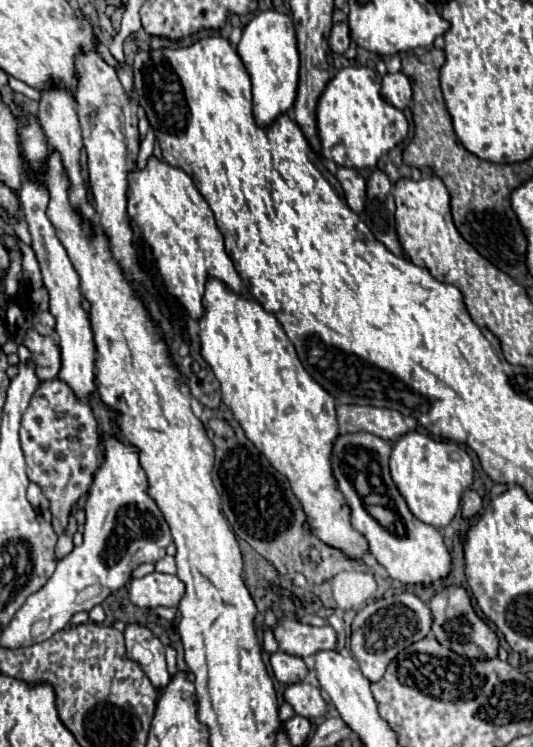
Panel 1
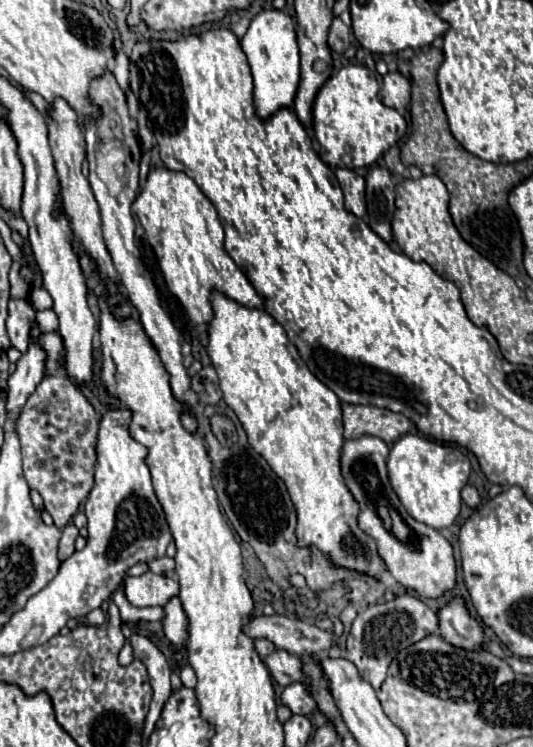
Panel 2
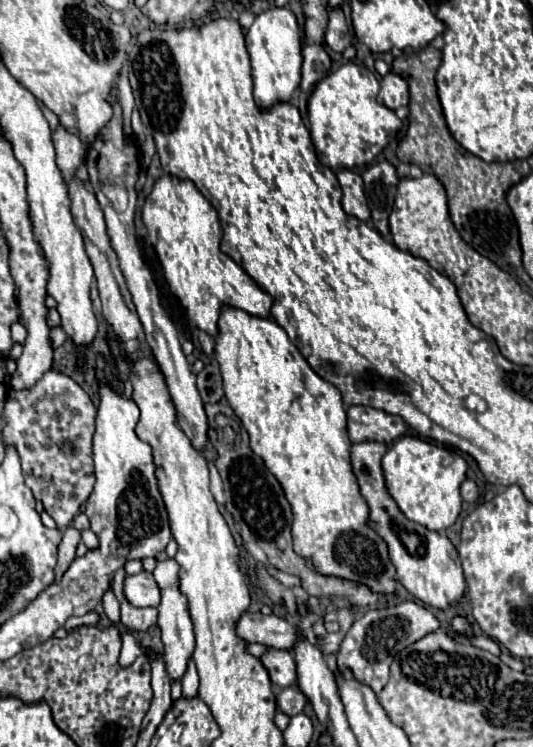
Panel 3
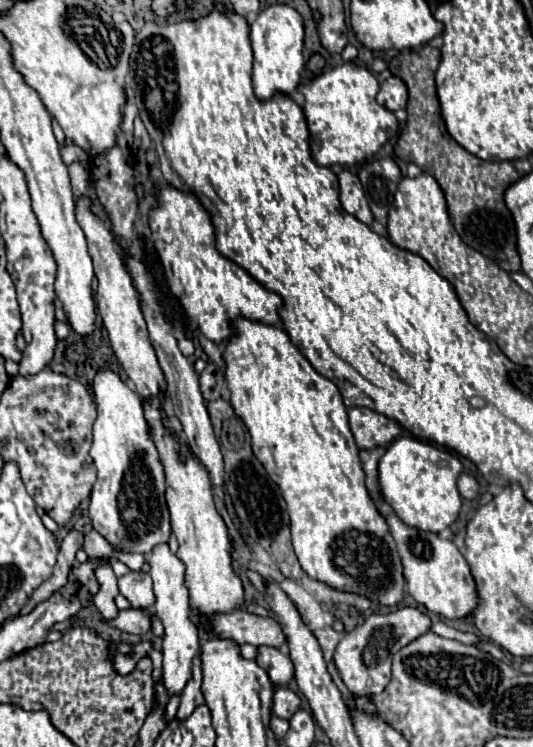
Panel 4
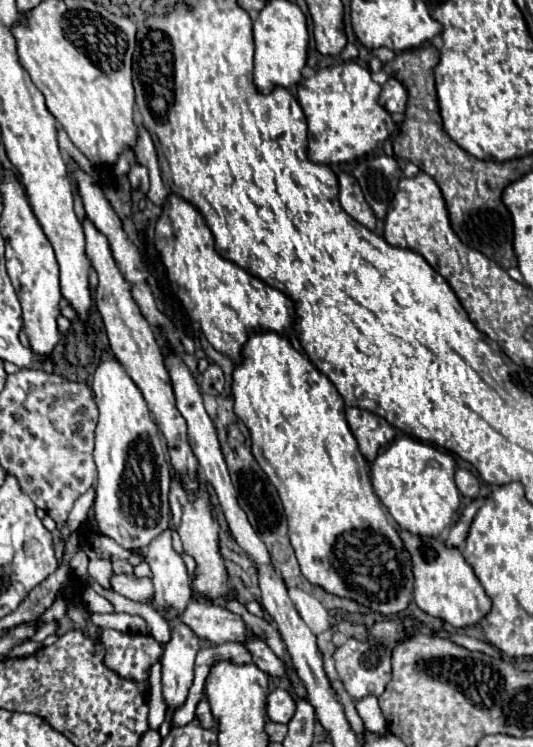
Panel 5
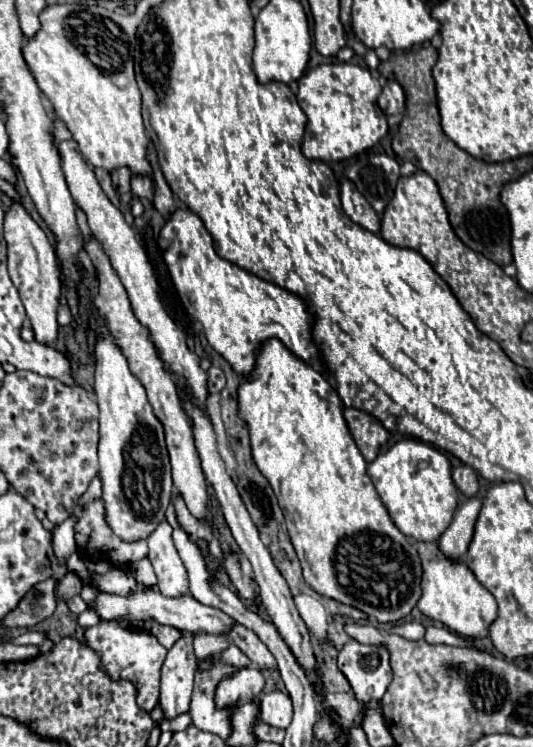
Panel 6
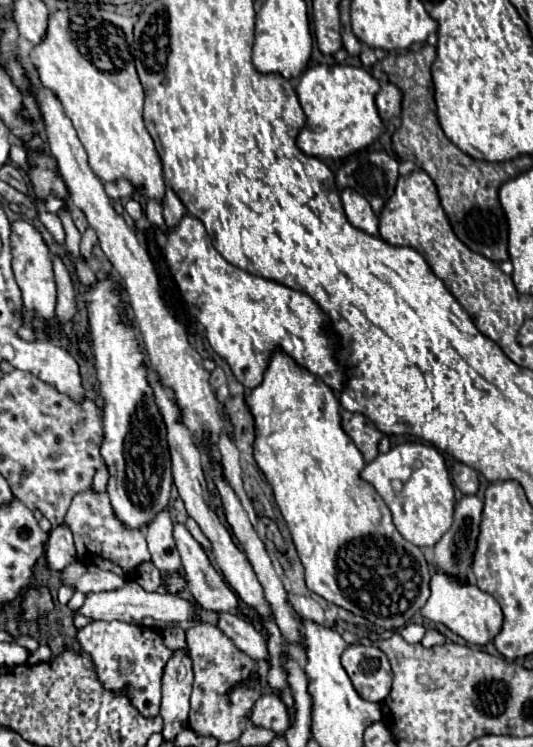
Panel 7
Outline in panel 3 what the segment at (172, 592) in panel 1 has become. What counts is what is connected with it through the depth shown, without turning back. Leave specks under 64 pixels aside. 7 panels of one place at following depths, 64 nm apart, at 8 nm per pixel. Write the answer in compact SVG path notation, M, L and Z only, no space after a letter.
M140 572L136 576L126 576L124 594L132 606L158 606L160 604L160 588L150 572Z

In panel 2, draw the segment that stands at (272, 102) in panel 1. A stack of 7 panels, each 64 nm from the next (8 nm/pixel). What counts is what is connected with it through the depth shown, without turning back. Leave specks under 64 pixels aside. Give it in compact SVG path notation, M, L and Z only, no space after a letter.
M262 10L248 26L240 40L242 52L248 58L254 76L254 108L256 114L266 120L282 108L290 108L300 82L300 56L294 32L294 20L280 10Z

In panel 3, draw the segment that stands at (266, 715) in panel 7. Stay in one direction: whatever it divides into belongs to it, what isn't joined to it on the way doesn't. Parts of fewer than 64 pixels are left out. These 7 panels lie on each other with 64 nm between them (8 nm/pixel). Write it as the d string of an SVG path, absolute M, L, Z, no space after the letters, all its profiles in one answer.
M294 684L294 686L288 686L280 692L278 696L278 708L282 712L286 712L288 716L294 716L294 714L300 714L306 706L308 698L302 694L302 690Z

